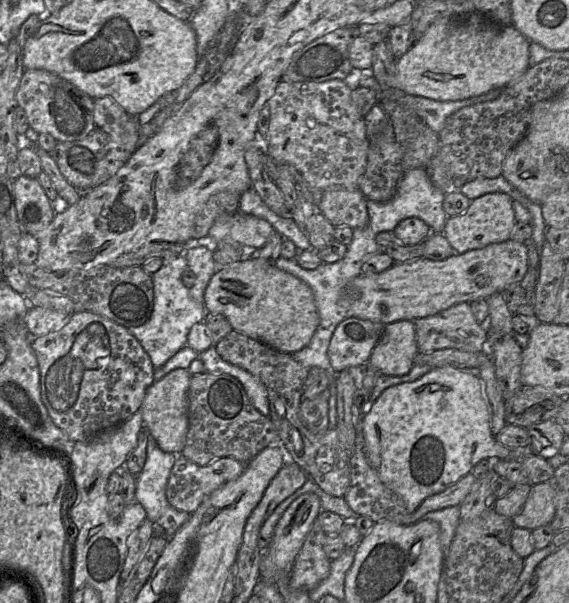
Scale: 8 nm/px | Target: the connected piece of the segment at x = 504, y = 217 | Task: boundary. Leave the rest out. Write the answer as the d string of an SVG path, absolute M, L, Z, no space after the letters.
M487 193L472 200L463 214L449 216L443 234L455 253L463 254L467 251L482 249L490 244L510 240L511 231L516 224L512 202L513 199L505 193Z

